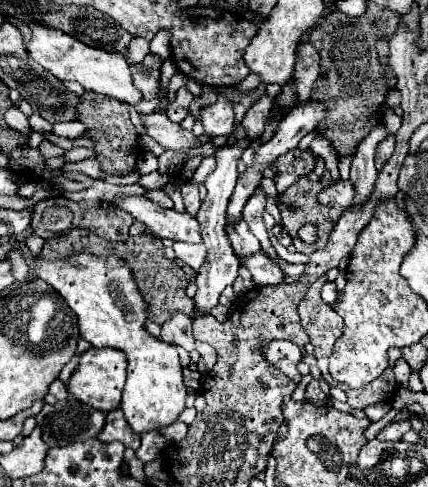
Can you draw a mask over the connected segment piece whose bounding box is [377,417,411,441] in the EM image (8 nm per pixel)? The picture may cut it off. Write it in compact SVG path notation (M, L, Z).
M409 417L407 419L401 419L401 421L393 421L385 429L379 431L377 439L381 439L381 441L399 441L409 429L411 429L409 427Z

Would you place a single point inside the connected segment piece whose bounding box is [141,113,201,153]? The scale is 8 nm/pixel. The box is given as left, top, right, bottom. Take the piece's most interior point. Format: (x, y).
(171, 135)

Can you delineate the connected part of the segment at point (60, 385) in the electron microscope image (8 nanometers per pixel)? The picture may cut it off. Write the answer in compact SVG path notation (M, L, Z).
M53 381L51 385L49 385L49 391L47 391L47 395L45 395L45 399L43 399L43 403L49 403L49 405L53 405L53 403L57 403L57 401L61 401L61 399L65 399L69 393L67 393L67 387L65 387L65 383L63 381Z

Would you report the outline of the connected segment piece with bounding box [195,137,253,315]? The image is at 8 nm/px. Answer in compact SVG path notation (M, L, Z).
M245 137L245 139L235 139L231 145L223 145L221 149L217 149L215 157L217 157L217 169L207 177L205 187L207 187L207 197L201 203L201 209L197 213L197 221L201 225L201 235L203 235L203 243L207 247L207 259L203 263L203 267L199 269L197 275L197 295L195 295L195 313L205 313L211 311L217 303L219 303L219 295L223 293L225 287L233 285L233 281L237 279L237 271L239 271L239 259L233 255L233 247L229 243L229 237L225 233L225 211L227 211L227 203L233 195L235 183L237 183L237 163L243 155L243 151L253 143L253 139Z

